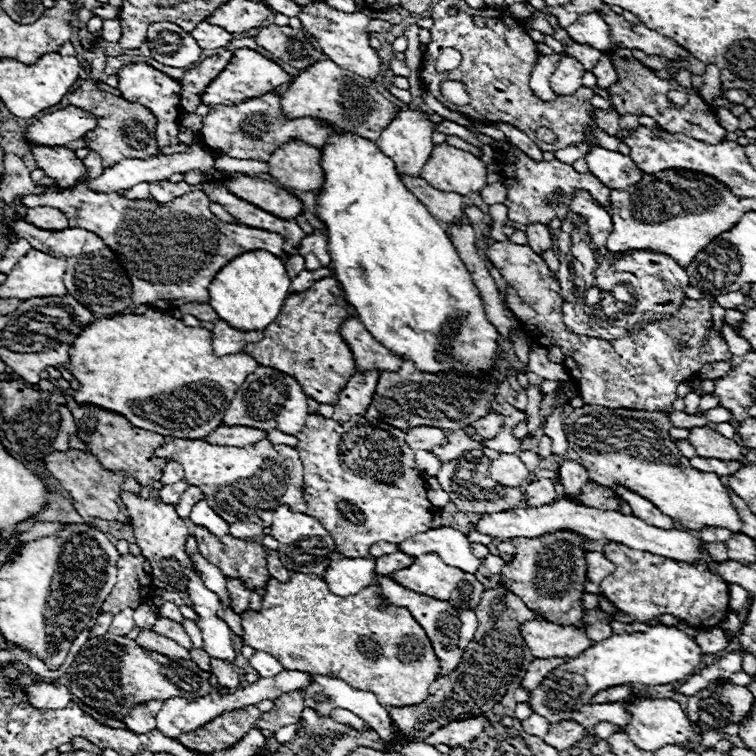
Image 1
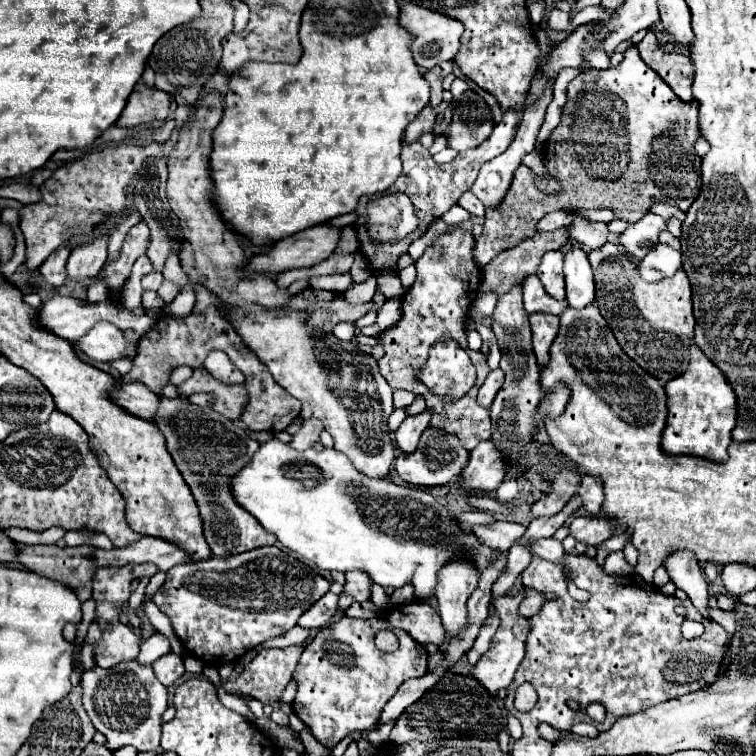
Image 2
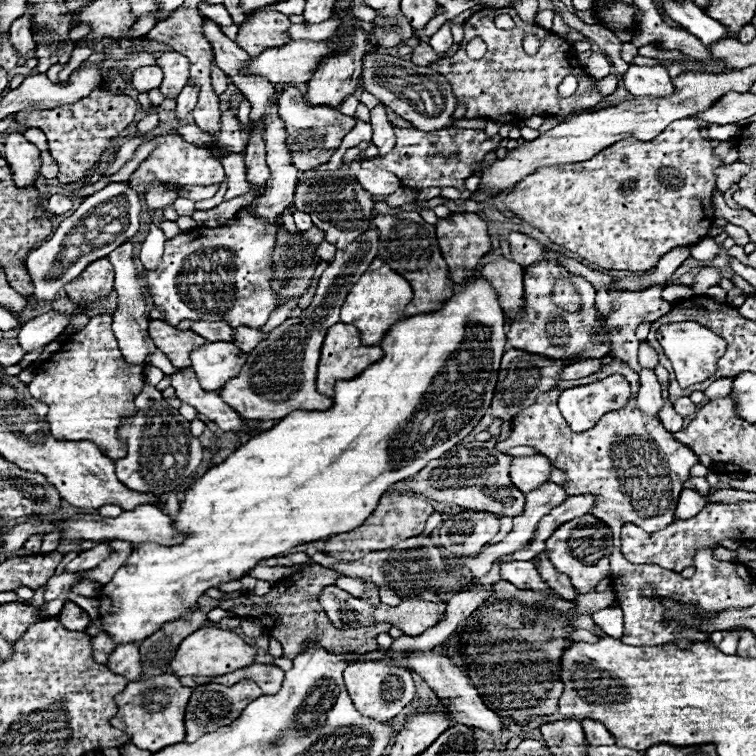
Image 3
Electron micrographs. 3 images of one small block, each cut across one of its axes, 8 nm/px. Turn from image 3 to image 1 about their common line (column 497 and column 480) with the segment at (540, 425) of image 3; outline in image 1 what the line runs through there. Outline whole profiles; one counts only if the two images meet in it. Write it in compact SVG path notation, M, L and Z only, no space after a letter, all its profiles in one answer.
M448 430L448 444L446 446L436 446L432 450L434 456L438 456L442 462L450 462L456 460L462 452L466 450L474 450L474 448L484 448L484 444L474 442L470 438L466 438L466 434L462 430Z

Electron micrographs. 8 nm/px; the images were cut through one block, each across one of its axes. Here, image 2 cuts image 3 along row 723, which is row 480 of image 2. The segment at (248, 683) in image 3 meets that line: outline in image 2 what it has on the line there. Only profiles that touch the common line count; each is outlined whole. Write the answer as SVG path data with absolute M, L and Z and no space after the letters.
M164 396L160 406L156 426L164 432L168 452L198 504L204 522L204 538L212 554L228 556L278 544L274 534L268 534L268 530L264 530L252 514L246 514L242 506L236 506L236 498L232 498L232 478L240 472L240 468L244 468L244 464L250 462L252 454L260 448L260 442L248 438L244 430L234 426L230 420L218 416L212 406L196 406L182 398L170 400Z

